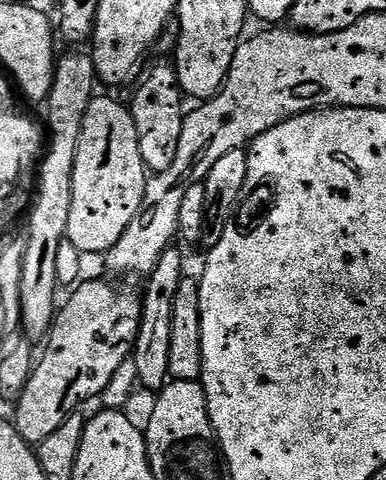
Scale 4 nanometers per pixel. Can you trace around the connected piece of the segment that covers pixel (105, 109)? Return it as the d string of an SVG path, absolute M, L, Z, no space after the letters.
M94 97L93 103L87 108L87 116L83 116L83 132L79 132L79 148L75 152L75 172L73 173L73 195L71 196L71 216L67 220L67 232L65 237L71 240L71 244L75 244L75 248L79 248L82 256L89 254L98 254L104 256L115 245L119 244L119 240L123 236L123 232L127 232L127 228L131 224L131 220L135 220L135 212L139 212L139 204L143 204L143 192L147 181L147 171L145 161L139 152L139 136L135 128L135 120L133 119L130 107L128 105L120 106L113 98Z

